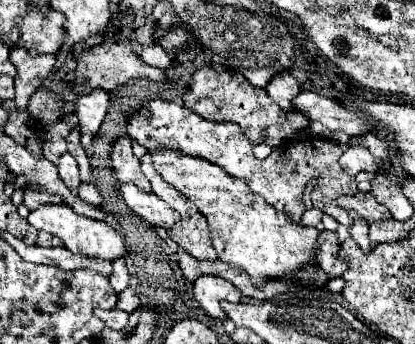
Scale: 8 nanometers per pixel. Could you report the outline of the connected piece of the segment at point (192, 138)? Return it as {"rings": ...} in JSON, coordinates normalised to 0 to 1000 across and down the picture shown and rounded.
{"rings":[[[378,285],[347,302],[313,349],[308,349],[308,395],[347,424],[352,436],[381,436],[390,424],[414,424],[429,442],[482,453],[511,477],[525,477],[540,488],[554,512],[588,523],[602,552],[622,570],[631,570],[651,599],[665,610],[680,610],[694,622],[704,645],[723,645],[733,622],[733,587],[728,558],[742,535],[757,547],[771,547],[771,558],[790,576],[819,576],[829,564],[858,564],[858,523],[814,477],[814,459],[824,453],[819,419],[786,407],[786,401],[757,401],[733,395],[708,413],[689,413],[675,430],[660,430],[655,448],[641,465],[622,465],[607,448],[607,419],[598,401],[588,401],[583,378],[564,366],[564,355],[506,355],[453,320],[448,308],[405,297]]]}

